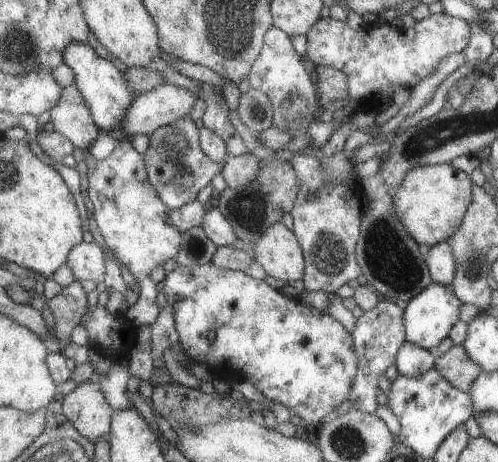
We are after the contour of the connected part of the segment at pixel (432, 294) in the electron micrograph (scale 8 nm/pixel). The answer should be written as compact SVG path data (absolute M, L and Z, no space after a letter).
M435 283L427 286L408 303L408 306L402 309L404 341L411 342L413 346L419 346L423 350L433 351L441 340L448 337L449 330L459 319L459 306L461 306L461 302L457 300L457 296L450 288Z

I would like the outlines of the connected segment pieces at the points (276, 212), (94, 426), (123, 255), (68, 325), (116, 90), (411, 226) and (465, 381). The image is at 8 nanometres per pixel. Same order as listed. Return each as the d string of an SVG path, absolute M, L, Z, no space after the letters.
M269 153L267 156L259 157L259 170L253 180L249 180L239 190L225 188L223 192L219 192L217 200L225 200L221 208L225 214L223 218L229 222L235 238L243 243L255 244L265 234L265 230L280 222L285 214L290 214L296 198L297 186L299 182L289 161L286 161L282 155Z
M93 379L76 384L76 388L64 396L61 411L73 429L91 443L97 442L97 438L107 437L114 413L112 406L109 406L107 399L104 394L101 394L99 386Z
M118 137L117 146L107 158L88 160L87 195L93 206L91 216L104 244L131 273L135 282L175 257L181 242L177 228L169 221L171 209L149 184L144 157L145 154L133 146L132 137Z
M79 281L62 288L62 291L51 300L46 300L47 308L53 316L53 336L59 342L60 350L69 345L69 336L73 326L80 322L85 314L85 292Z
M69 40L65 49L61 50L61 56L63 56L63 64L73 72L73 85L80 91L85 106L89 107L89 114L92 116L96 127L100 131L117 135L117 126L119 126L125 110L129 108L129 104L135 98L131 88L125 84L123 74L109 60L97 56L85 42L81 44L81 42Z
M425 164L425 166L415 166L411 170L407 170L401 178L399 188L393 192L393 212L397 216L397 220L403 226L403 230L409 234L409 238L413 242L421 244L423 249L427 249L435 244L447 241L455 234L455 230L459 228L464 214L467 212L469 206L469 176L463 173L457 167L446 164Z
M452 345L441 356L436 356L433 368L453 388L464 393L468 393L469 386L472 386L482 372L481 367L465 354L464 347L461 345Z

